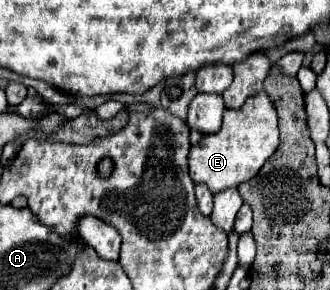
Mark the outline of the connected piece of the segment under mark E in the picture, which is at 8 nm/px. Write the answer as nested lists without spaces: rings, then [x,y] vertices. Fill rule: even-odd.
[[[260,91],[248,97],[240,109],[226,109],[222,129],[218,133],[204,135],[200,143],[190,147],[190,177],[194,183],[206,183],[212,193],[236,187],[244,181],[250,181],[260,171],[264,161],[272,157],[278,145],[280,137],[276,107],[272,105],[270,97]]]

